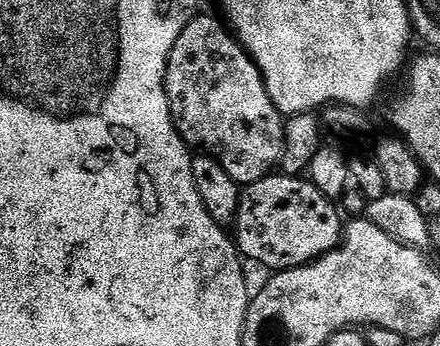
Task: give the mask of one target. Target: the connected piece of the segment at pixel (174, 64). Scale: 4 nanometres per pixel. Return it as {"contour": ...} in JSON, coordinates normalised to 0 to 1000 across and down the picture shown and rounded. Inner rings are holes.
{"contour":[[[439,46],[382,162],[373,249],[409,399],[514,483],[545,538],[586,529],[650,442],[650,350],[614,286],[580,176],[498,46]]]}

